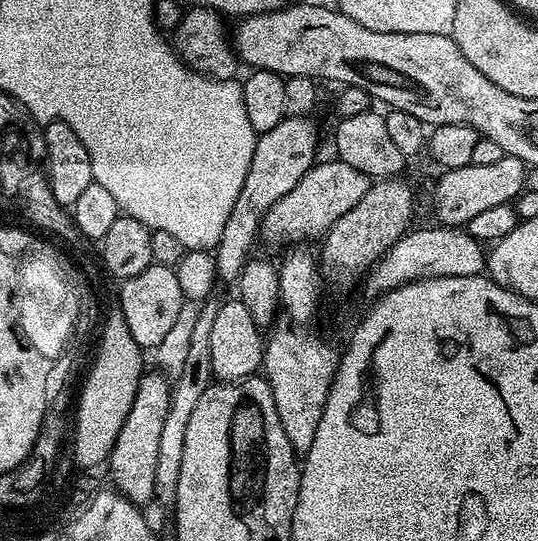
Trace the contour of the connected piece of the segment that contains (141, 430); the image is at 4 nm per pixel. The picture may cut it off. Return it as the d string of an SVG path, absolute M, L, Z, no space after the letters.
M144 373L139 382L133 408L129 408L129 416L125 416L125 424L121 424L121 432L113 444L109 459L111 478L115 481L112 482L114 489L140 508L146 507L146 502L155 498L153 472L157 472L161 428L165 424L165 416L169 416L173 393L172 383L162 373L154 373Z

